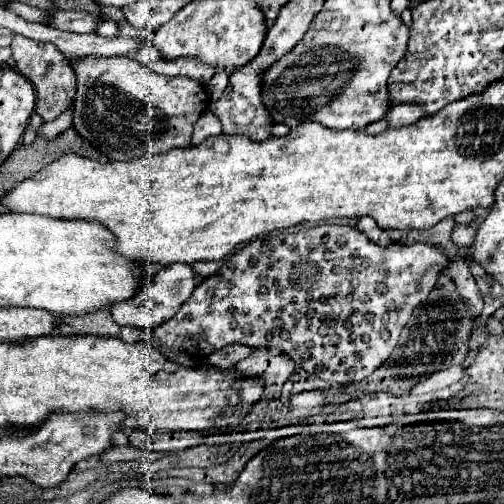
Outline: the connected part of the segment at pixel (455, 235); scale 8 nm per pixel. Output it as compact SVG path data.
M470 222L470 224L456 224L456 228L454 228L454 232L452 232L452 240L454 240L454 244L456 244L458 248L466 250L466 248L472 244L474 234L476 234L476 226L474 226L472 222Z

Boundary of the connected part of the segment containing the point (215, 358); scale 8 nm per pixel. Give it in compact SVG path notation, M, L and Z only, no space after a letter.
M230 344L230 346L220 348L220 352L216 350L216 352L210 354L208 358L204 358L204 362L216 364L218 368L224 368L224 370L226 370L226 368L236 366L240 360L248 358L252 352L254 352L254 348L248 348L248 346L244 346L244 344Z

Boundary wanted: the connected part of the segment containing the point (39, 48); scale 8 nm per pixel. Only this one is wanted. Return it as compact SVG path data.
M16 34L12 44L10 44L10 48L12 48L14 60L16 60L16 68L34 86L34 92L36 92L36 112L44 118L44 122L54 120L60 112L64 112L74 102L74 94L76 94L74 66L50 42L36 42L36 40L30 40L26 36Z

